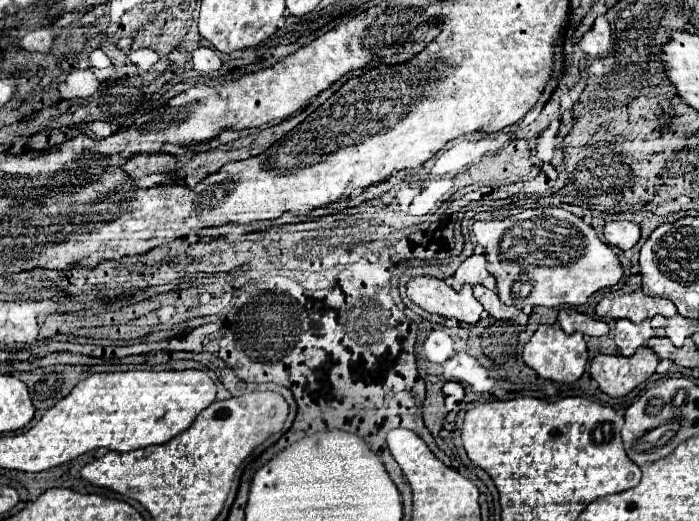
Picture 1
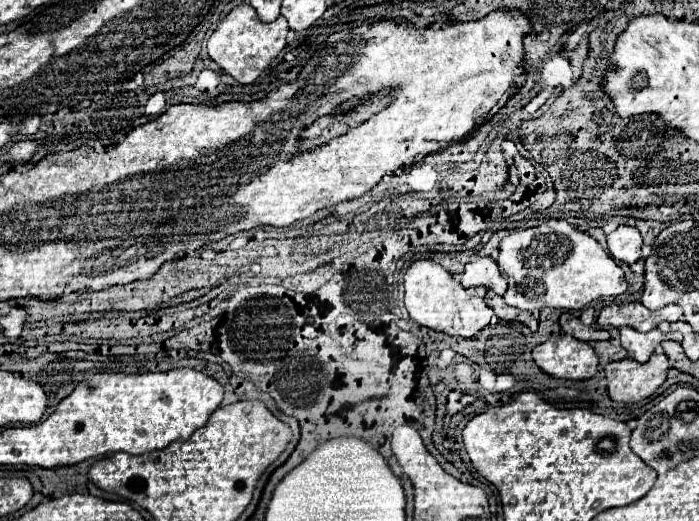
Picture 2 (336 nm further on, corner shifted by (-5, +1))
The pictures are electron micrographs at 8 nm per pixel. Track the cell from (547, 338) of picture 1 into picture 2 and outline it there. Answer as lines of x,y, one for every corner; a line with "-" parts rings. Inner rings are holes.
558,334
532,350
534,362
546,374
566,380
586,380
598,370
598,356
590,344

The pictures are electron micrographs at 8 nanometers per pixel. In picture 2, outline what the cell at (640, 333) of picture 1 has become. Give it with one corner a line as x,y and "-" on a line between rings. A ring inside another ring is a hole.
620,328
622,334
622,346
628,350
628,356
638,360
638,362
648,362
650,354
656,350
656,346
666,338
666,340
676,340
680,342
680,332
660,332
658,328
650,332
638,332
634,328

